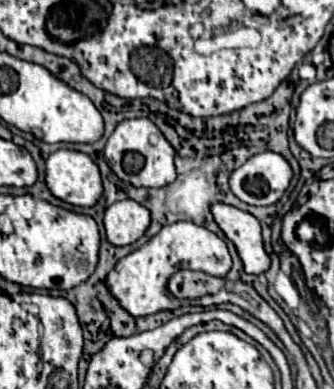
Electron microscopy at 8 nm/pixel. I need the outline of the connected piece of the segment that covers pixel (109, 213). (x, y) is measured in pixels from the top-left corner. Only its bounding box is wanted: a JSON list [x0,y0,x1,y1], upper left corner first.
[104,199,150,245]

